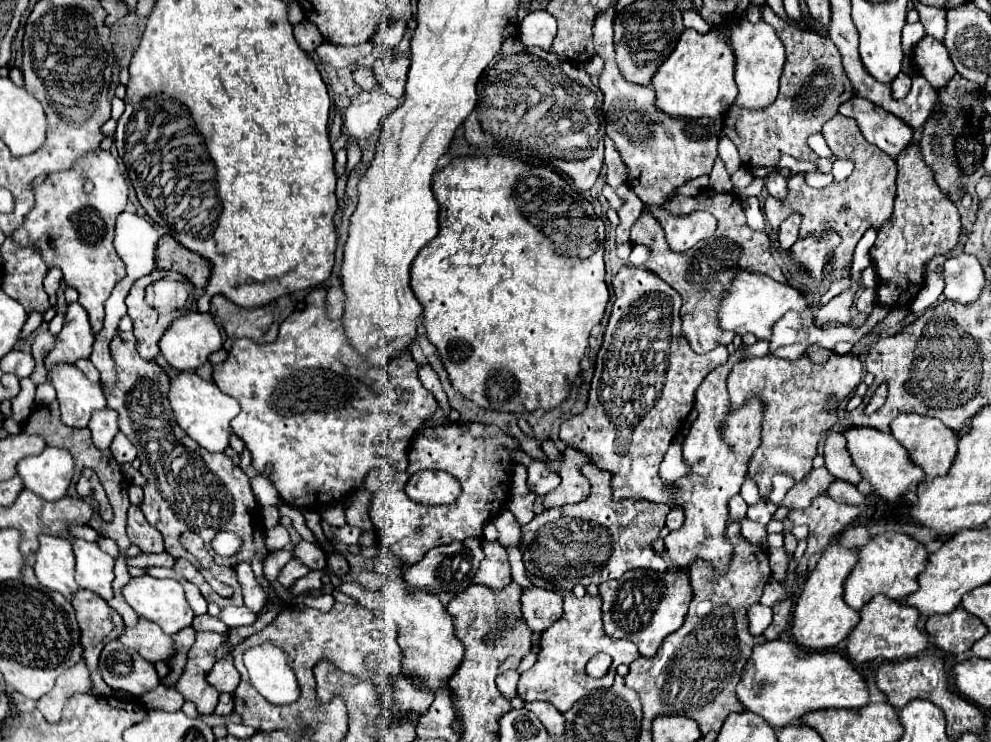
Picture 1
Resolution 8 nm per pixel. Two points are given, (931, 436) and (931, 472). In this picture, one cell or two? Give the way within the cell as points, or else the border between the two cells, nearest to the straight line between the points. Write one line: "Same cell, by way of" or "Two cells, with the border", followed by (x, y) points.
Same cell, by way of (929, 457)

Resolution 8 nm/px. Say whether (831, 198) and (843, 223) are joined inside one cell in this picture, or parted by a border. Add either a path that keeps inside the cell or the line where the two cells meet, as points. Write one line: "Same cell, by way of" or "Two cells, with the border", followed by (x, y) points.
Same cell, by way of (832, 213)

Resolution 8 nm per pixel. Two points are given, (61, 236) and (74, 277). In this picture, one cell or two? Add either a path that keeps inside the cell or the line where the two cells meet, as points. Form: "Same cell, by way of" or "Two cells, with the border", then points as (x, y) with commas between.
Same cell, by way of (71, 255)

